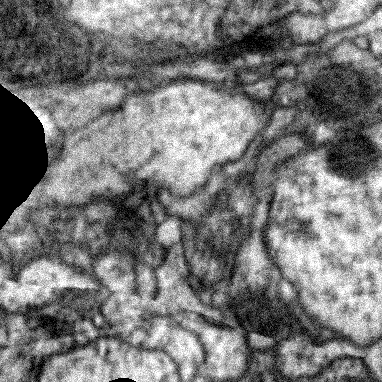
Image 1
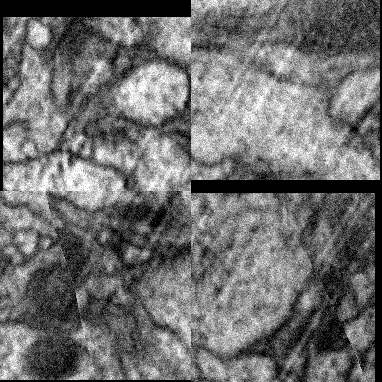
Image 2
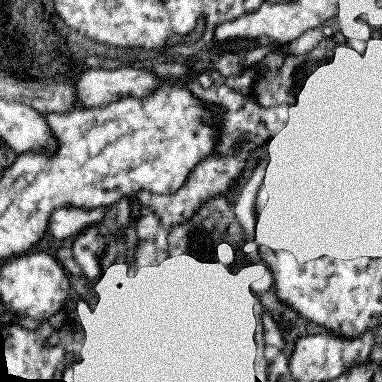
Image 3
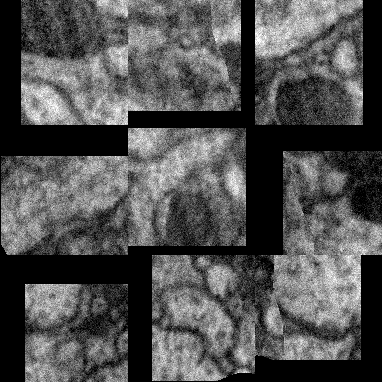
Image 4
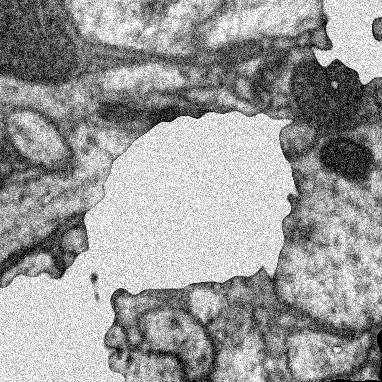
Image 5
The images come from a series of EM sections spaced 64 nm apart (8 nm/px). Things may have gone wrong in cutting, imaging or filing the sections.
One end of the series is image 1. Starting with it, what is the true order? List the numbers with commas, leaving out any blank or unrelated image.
1, 2, 3, 4, 5

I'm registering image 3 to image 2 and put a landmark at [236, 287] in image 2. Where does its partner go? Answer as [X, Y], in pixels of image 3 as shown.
[335, 269]

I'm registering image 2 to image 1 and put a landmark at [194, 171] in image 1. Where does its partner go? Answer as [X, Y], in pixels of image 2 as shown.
[198, 137]

